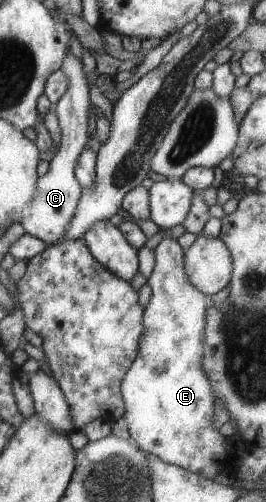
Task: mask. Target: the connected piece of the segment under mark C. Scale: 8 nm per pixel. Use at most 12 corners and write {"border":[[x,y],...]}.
{"border":[[67,50],[67,90],[53,105],[60,144],[36,180],[27,234],[62,238],[82,187],[73,169],[87,144],[89,89]]}

